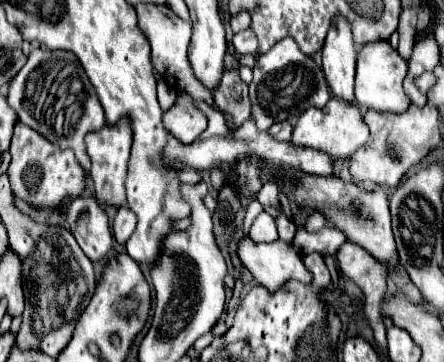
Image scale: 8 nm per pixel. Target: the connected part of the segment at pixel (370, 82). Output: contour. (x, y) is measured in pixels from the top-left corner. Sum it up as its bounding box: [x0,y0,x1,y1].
[356,40,410,114]

